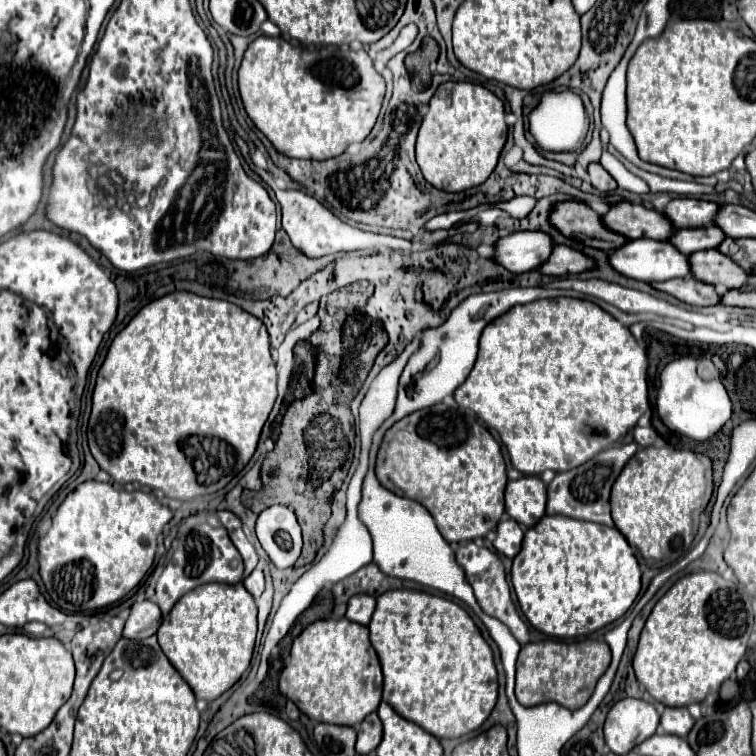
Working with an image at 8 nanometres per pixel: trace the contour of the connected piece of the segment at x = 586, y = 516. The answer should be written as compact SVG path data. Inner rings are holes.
M624 444L624 446L612 446L608 450L598 452L592 460L582 464L580 468L568 470L568 472L558 472L554 480L548 484L548 504L546 504L546 514L564 514L570 518L578 520L590 520L598 522L604 526L612 526L610 518L610 488L614 480L618 478L620 470L624 464L636 454L638 444Z

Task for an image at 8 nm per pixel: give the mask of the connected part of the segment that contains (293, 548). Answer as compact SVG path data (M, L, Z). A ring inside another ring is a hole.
M266 508L258 516L256 536L276 568L288 568L296 564L302 550L302 536L292 508Z

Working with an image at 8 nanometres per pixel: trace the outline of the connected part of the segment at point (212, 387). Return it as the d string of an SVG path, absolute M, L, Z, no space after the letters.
M172 292L146 304L110 344L106 360L98 370L98 378L96 378L96 386L92 394L92 412L88 420L88 446L98 466L106 470L116 482L122 482L122 484L140 482L144 486L150 486L156 492L162 492L168 498L192 500L196 496L214 494L222 490L250 462L274 400L276 400L276 368L270 356L270 342L268 342L266 326L256 316L244 312L242 308L226 300L204 298L190 292Z

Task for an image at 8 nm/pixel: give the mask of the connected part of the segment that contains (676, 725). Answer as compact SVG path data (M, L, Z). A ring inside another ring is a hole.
M668 706L664 710L664 714L660 716L660 728L666 732L666 734L676 734L676 736L686 736L690 732L690 728L694 726L692 722L692 716L688 712L688 708L672 708Z

